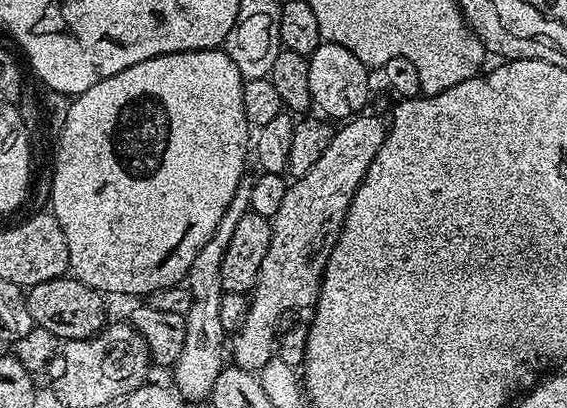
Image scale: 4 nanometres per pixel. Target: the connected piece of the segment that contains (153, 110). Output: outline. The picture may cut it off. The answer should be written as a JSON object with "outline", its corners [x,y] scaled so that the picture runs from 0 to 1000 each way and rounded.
{"outline":[[[390,115],[296,130],[273,145],[259,145],[252,154],[238,154],[238,164],[224,164],[224,174],[210,174],[210,184],[196,184],[168,203],[168,213],[160,213],[152,228],[138,228],[127,240],[116,306],[104,328],[104,343],[108,348],[101,355],[101,397],[93,404],[90,520],[104,556],[111,556],[111,576],[118,586],[127,676],[180,723],[261,723],[303,699],[321,696],[332,681],[337,645],[344,645],[344,625],[351,625],[351,615],[369,593],[379,556],[386,556],[386,542],[393,537],[393,522],[400,517],[414,468],[429,451],[430,434],[425,431],[432,424],[432,392],[437,385],[441,392],[443,385],[443,309],[429,272],[425,176]]]}

